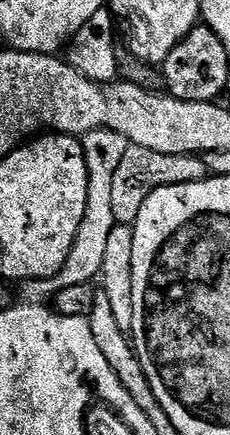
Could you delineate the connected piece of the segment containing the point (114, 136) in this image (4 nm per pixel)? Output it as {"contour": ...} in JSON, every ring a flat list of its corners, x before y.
{"contour":[[95,129,85,133,82,138,84,158,86,159,86,175,88,190,86,191,86,215,82,215,82,224,78,227,78,235,74,239,74,247,63,264,62,271,49,280,49,287,55,292,66,287,93,282,100,277,103,256,106,255,107,241,110,231,117,225,112,205,112,184,114,171,118,171,118,163,122,163,122,155,126,155,129,144,126,138,109,129]]}

